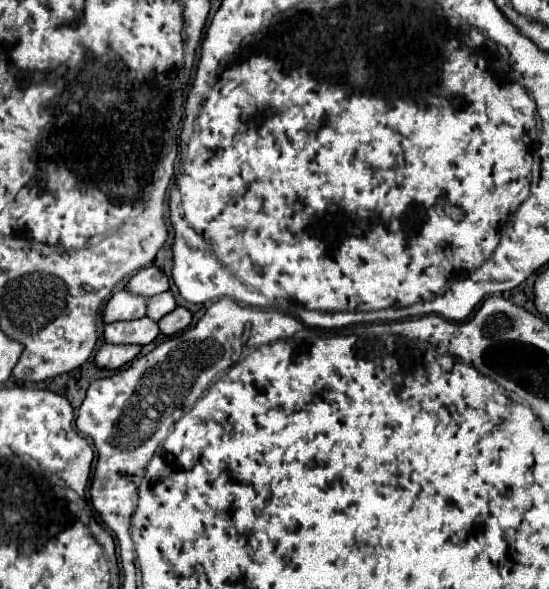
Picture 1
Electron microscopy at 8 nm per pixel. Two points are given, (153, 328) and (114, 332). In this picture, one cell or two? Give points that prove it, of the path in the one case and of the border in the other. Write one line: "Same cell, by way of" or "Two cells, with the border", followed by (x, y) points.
Same cell, by way of (148, 335)

